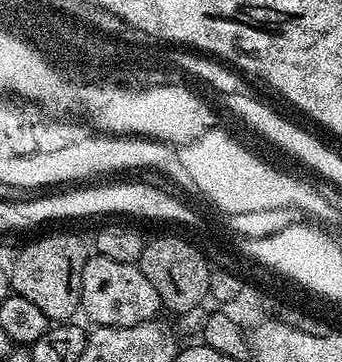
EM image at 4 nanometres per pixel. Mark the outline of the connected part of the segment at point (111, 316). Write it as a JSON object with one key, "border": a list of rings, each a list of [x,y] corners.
{"border":[[[90,254],[83,265],[81,290],[81,311],[90,319],[90,324],[98,327],[130,327],[158,318],[161,310],[159,293],[155,293],[155,285],[143,277],[138,264],[111,261],[111,257]]]}

